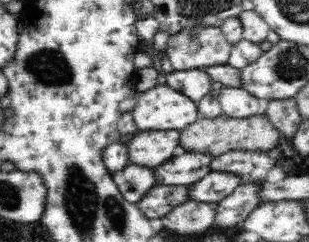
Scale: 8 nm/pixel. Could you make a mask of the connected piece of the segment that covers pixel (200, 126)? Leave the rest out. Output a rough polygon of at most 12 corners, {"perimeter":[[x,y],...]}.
{"perimeter":[[265,115],[200,118],[180,131],[187,151],[213,158],[273,149],[282,133]]}

